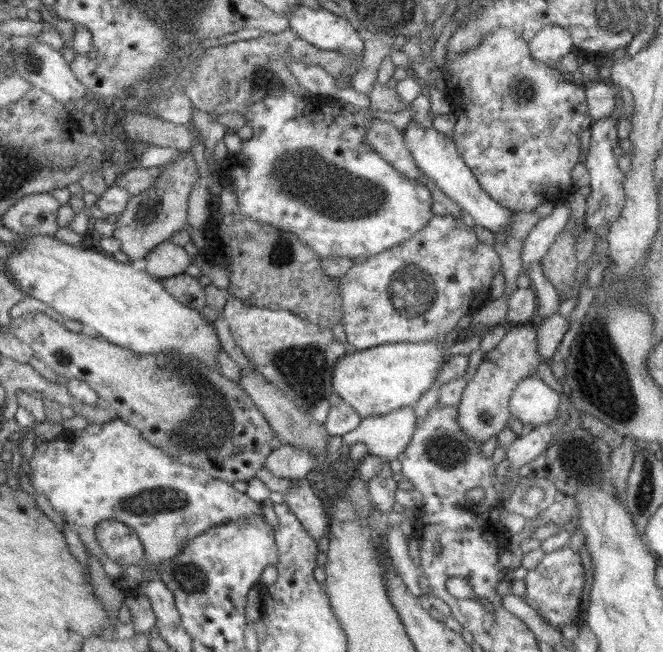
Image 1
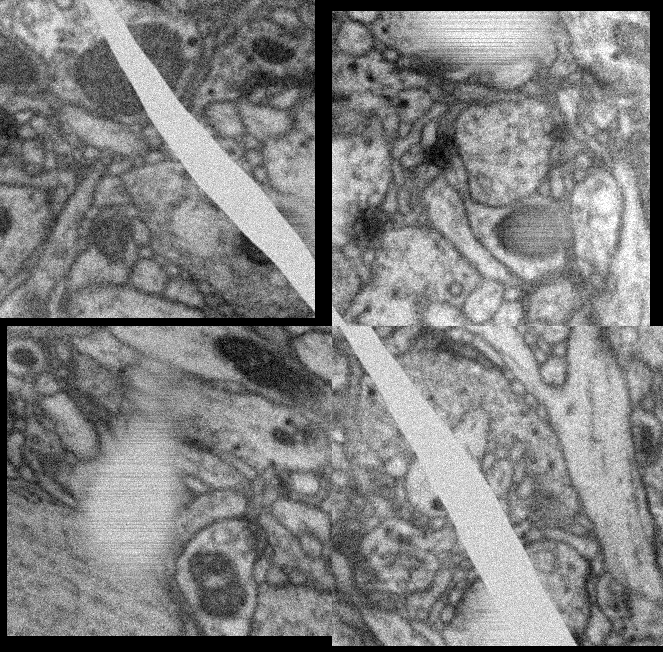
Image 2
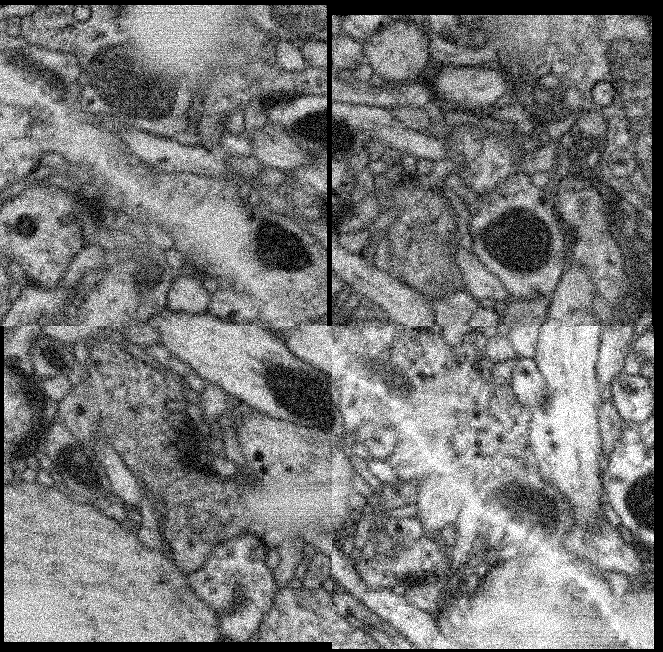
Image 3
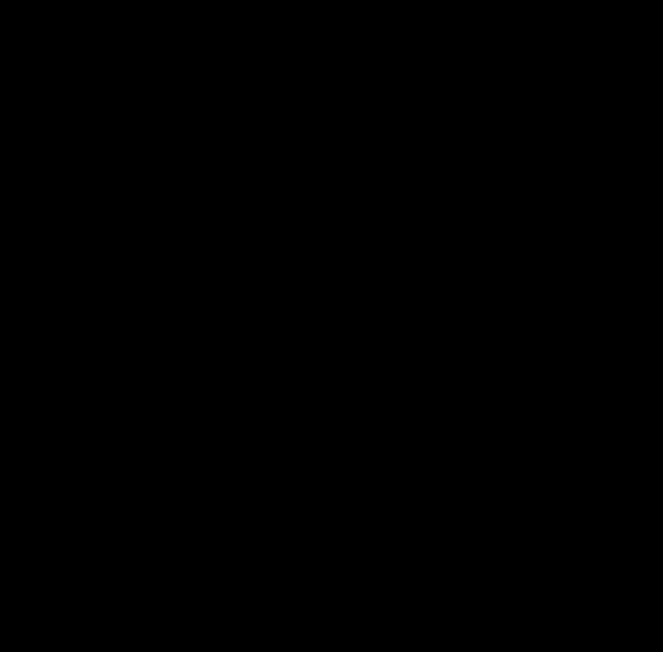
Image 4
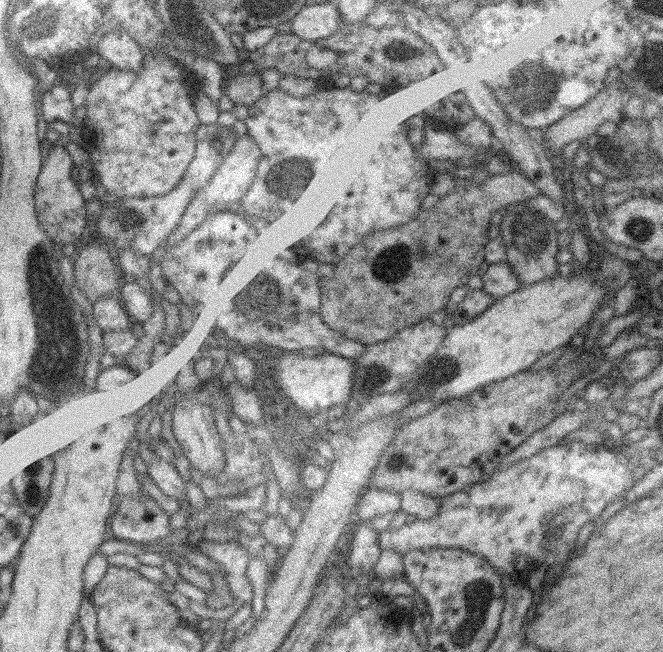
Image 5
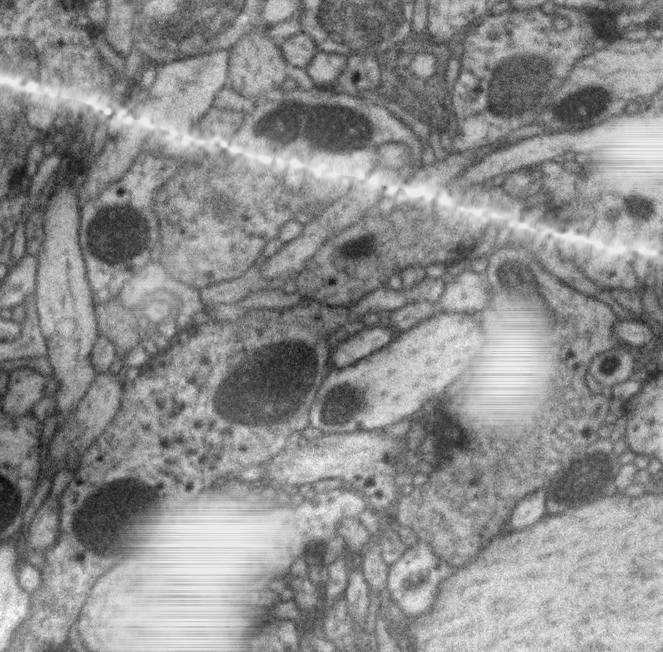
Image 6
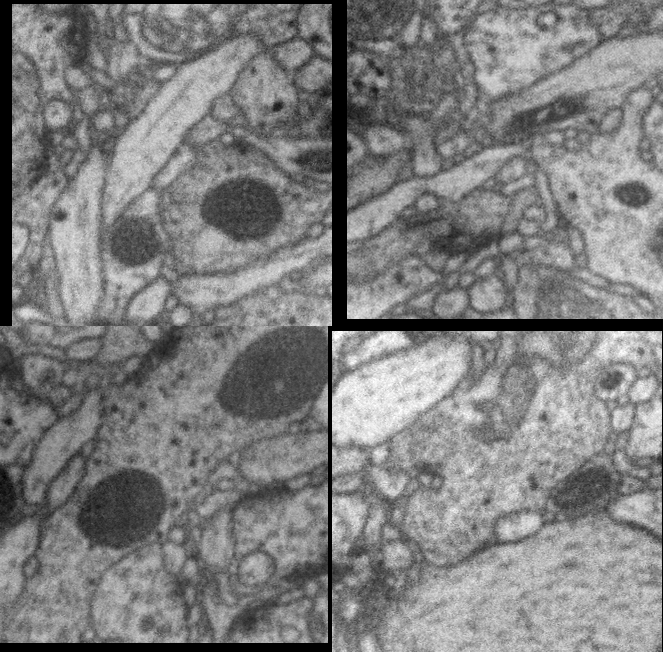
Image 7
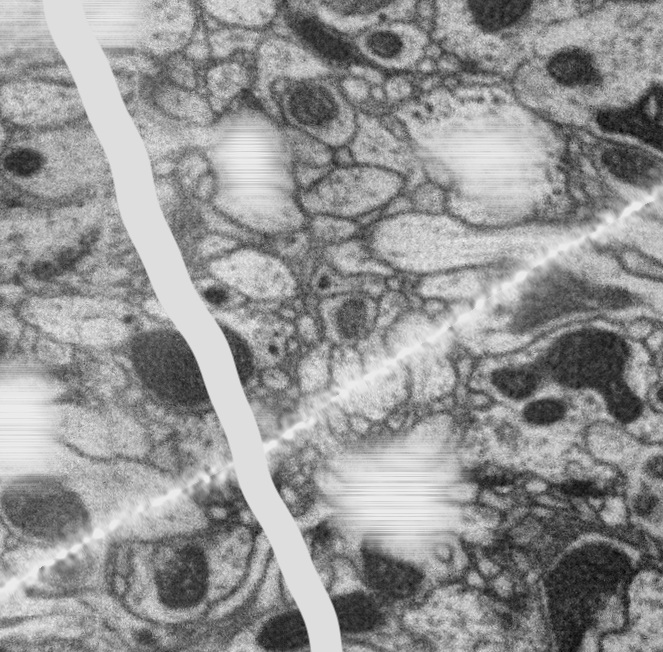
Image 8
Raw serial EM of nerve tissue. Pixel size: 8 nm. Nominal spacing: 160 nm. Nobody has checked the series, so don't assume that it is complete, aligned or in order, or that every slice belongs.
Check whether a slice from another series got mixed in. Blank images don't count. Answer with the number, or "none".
8

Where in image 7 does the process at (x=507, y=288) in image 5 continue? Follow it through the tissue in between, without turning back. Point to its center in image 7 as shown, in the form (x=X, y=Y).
(x=485, y=296)

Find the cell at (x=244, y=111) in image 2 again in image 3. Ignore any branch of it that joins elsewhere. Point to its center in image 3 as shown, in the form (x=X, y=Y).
(x=273, y=147)

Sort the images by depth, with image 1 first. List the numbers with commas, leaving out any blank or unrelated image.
1, 5, 2, 3, 6, 7

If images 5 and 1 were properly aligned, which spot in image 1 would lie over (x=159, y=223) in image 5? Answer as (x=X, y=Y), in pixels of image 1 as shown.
(x=496, y=231)

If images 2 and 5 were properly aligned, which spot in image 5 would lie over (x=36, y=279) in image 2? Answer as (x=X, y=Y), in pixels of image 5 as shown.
(x=601, y=287)

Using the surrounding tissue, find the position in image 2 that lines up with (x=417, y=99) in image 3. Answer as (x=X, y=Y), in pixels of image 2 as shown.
(x=435, y=92)

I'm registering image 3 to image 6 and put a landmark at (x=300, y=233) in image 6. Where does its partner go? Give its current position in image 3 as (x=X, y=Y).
(x=337, y=243)

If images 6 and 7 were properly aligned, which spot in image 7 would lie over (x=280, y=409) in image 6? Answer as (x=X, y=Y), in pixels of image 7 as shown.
(x=283, y=402)

